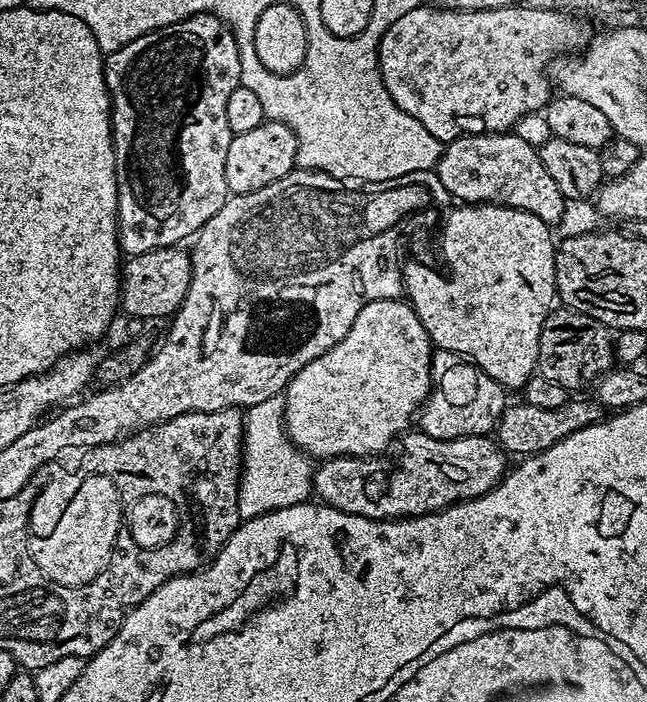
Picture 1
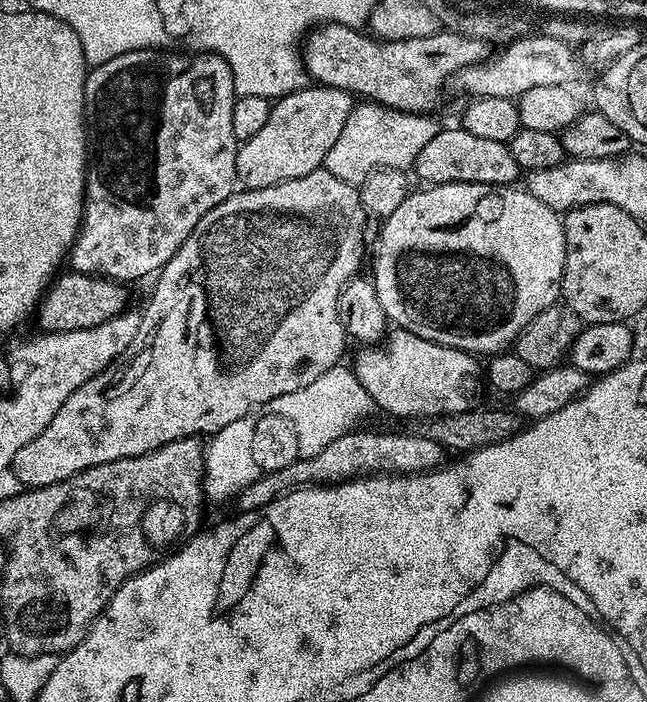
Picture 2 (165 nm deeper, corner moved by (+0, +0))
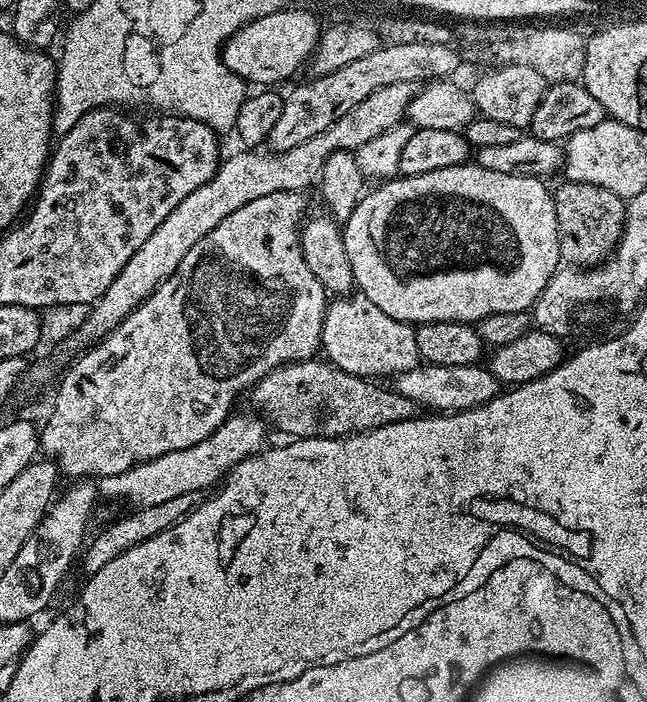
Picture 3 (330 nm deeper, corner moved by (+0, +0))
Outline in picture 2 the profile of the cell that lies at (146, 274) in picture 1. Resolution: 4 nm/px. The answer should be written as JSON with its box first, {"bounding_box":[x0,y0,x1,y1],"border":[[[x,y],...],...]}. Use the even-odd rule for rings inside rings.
{"bounding_box":[34,271,129,333],"border":[[[65,271],[53,279],[41,296],[34,320],[40,323],[41,333],[98,326],[129,307],[128,292],[124,288],[127,287],[121,281],[109,280],[107,276],[87,276],[84,272]]]}

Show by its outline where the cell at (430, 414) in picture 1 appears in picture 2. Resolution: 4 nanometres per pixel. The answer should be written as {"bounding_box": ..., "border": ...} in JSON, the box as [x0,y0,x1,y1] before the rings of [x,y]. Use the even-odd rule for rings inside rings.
{"bounding_box":[354,330,482,416],"border":[[[403,330],[395,333],[396,341],[392,348],[387,348],[384,342],[375,346],[364,346],[356,356],[354,371],[358,382],[366,386],[366,394],[370,394],[373,405],[377,409],[385,408],[388,412],[393,412],[396,416],[445,416],[454,412],[465,412],[477,407],[480,396],[480,380],[482,384],[482,368],[475,364],[473,353],[461,352],[458,348],[444,348],[436,344],[433,340],[424,340],[420,336],[415,336],[413,332]]]}

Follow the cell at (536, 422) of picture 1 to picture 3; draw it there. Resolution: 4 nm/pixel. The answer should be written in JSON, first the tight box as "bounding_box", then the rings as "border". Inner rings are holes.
{"bounding_box":[250,358,418,440],"border":[[[313,358],[284,364],[266,374],[251,388],[250,397],[257,408],[253,409],[263,414],[271,427],[273,424],[281,428],[285,437],[301,440],[315,436],[334,438],[390,426],[390,422],[411,420],[417,415],[418,406],[410,402],[410,398],[402,398],[395,387],[383,388],[380,384],[383,383],[350,374],[327,359]]]}

